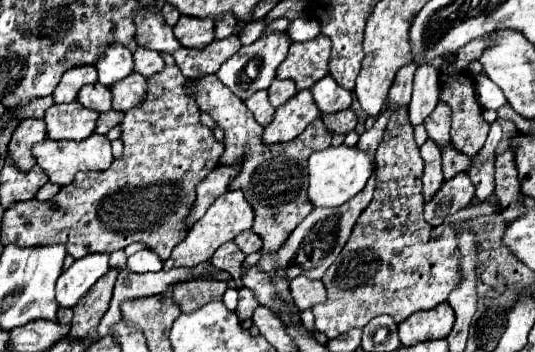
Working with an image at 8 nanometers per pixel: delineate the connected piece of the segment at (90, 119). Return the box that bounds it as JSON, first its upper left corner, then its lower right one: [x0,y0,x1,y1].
[44,102,100,140]

